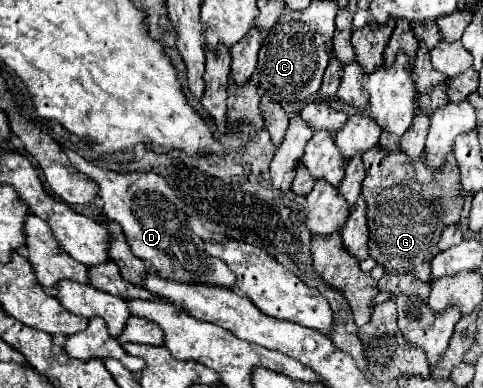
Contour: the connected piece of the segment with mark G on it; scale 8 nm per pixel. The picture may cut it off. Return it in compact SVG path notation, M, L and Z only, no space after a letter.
M380 147L370 149L362 155L366 177L362 181L362 197L368 207L368 229L370 229L370 257L384 267L384 273L412 273L414 277L420 277L420 281L430 281L430 261L438 253L438 239L442 231L450 223L458 223L464 197L460 193L460 179L458 179L458 167L454 161L454 155L448 155L446 165L432 173L422 157L416 161L410 161L404 153L388 153L382 155Z

